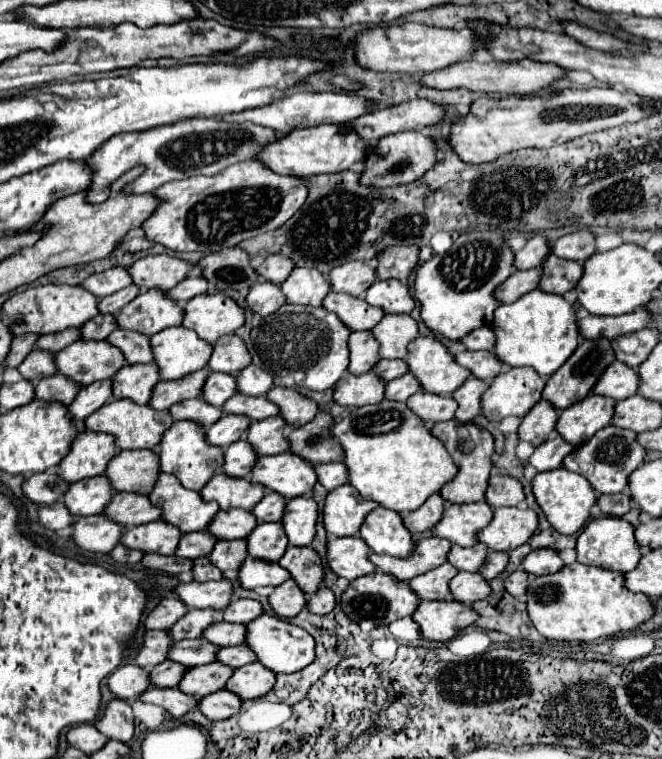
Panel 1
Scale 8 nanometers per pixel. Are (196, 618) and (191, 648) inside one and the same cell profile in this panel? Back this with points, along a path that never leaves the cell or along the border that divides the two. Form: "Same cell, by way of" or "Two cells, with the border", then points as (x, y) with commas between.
Two cells, with the border (174, 641), (182, 641), (183, 639), (192, 638), (203, 638)

